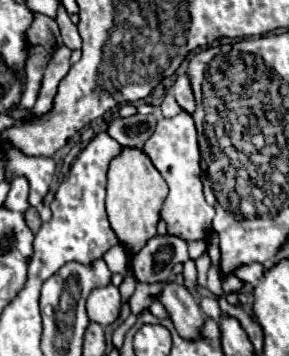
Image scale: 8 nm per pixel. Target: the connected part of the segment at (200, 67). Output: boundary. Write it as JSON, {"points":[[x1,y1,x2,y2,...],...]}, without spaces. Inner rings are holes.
{"points":[[210,47,206,50,201,50,199,54,195,54,195,58,191,58,189,62,189,78,191,78,191,84,193,84,193,94,195,101,197,102,197,108,193,113,193,119,197,118,196,129,198,135,202,136,204,130,199,130,199,126,203,125,203,110,201,110,201,82,205,78,205,72,207,72,207,64,221,51,220,47]]}

